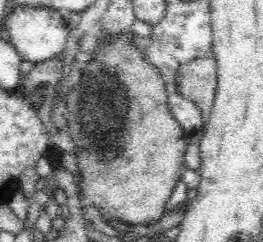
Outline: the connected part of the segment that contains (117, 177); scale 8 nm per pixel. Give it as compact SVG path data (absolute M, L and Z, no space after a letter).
M132 32L115 35L114 37L98 36L98 47L94 52L90 53L92 60L89 64L82 66L82 76L80 82L67 94L67 112L68 112L68 128L66 133L70 135L76 145L76 156L79 166L80 175L77 178L77 186L79 188L80 198L85 204L93 204L101 212L102 216L108 221L120 220L127 225L138 226L160 223L162 221L163 212L166 203L172 196L176 183L181 180L181 174L184 169L184 151L186 149L186 134L182 131L182 127L176 123L169 109L169 102L166 87L160 74L154 65L150 65L146 61L146 55L142 49L136 48L130 42L129 34Z

